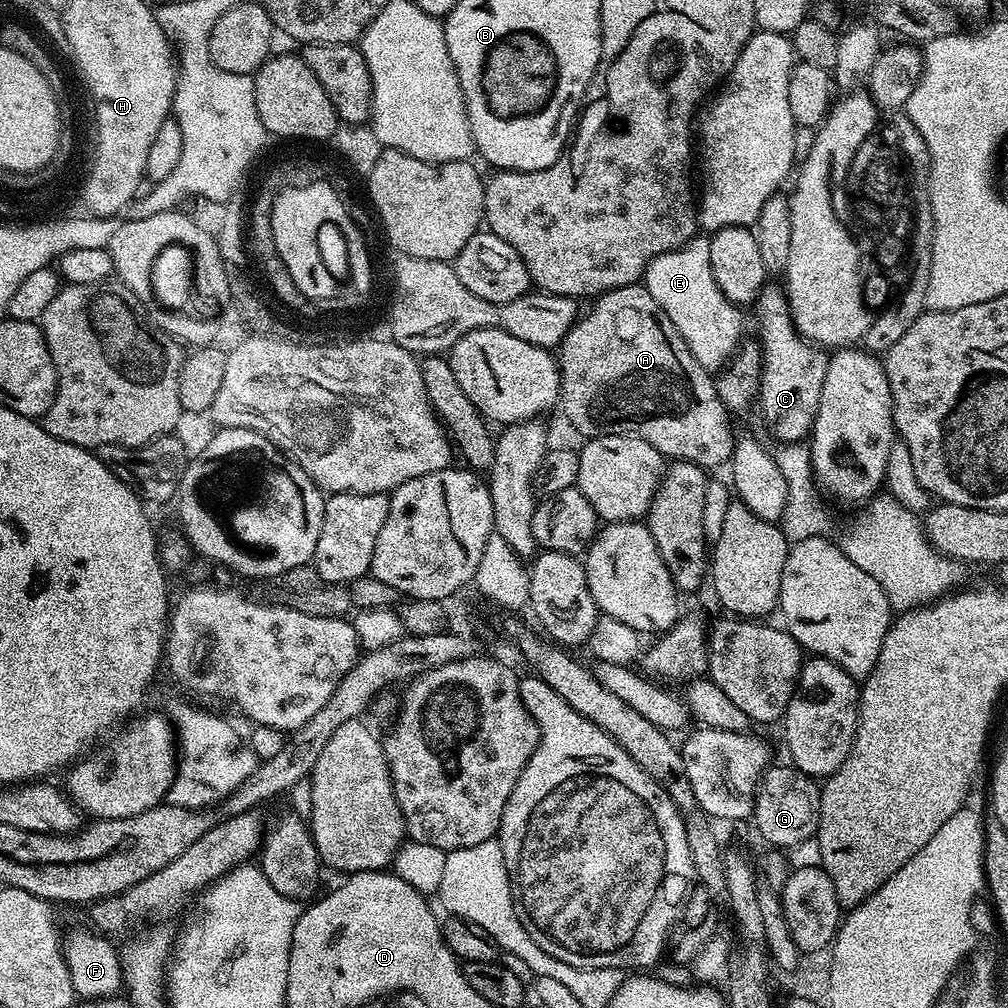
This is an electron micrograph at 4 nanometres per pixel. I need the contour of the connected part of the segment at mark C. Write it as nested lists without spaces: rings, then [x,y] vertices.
[[[783,287],[761,288],[760,295],[754,301],[755,308],[756,324],[760,327],[758,343],[763,353],[758,389],[760,412],[764,415],[765,426],[780,442],[794,444],[803,441],[812,431],[818,398],[822,398],[822,382],[826,382],[829,353],[797,332]]]

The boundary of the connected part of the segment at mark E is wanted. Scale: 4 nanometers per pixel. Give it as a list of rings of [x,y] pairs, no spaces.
[[[702,238],[687,240],[681,248],[658,254],[646,266],[642,277],[644,289],[662,306],[666,318],[674,322],[674,330],[682,334],[690,354],[698,358],[703,368],[720,370],[732,359],[742,343],[740,335],[744,324],[740,321],[741,309],[732,304],[726,294],[714,282],[714,270],[710,270],[710,246]]]

